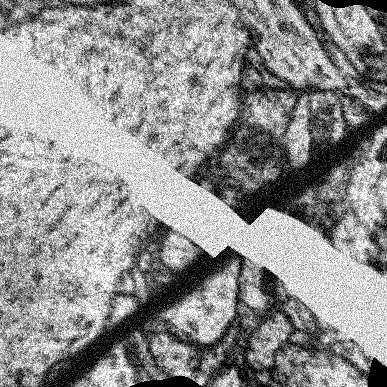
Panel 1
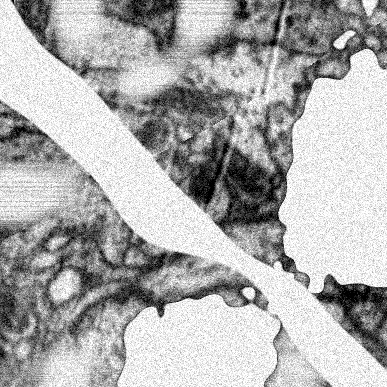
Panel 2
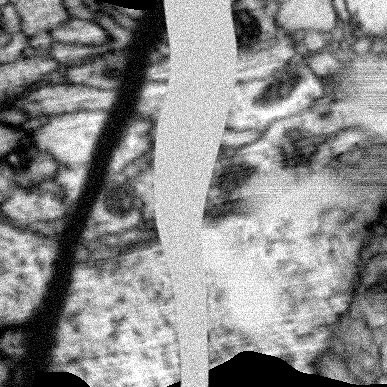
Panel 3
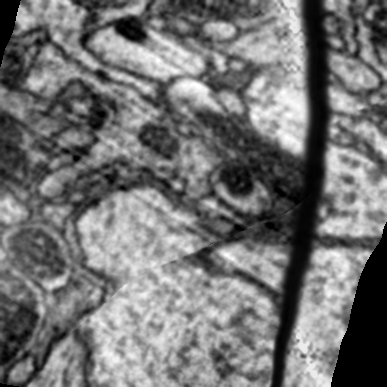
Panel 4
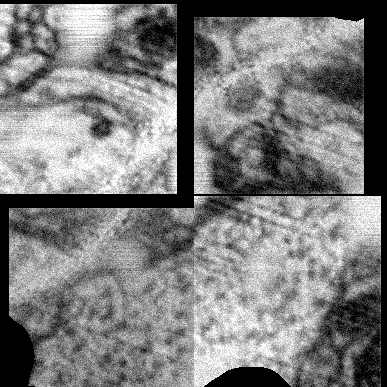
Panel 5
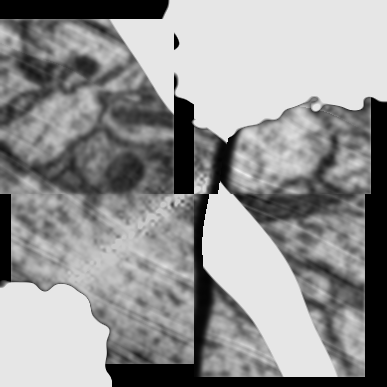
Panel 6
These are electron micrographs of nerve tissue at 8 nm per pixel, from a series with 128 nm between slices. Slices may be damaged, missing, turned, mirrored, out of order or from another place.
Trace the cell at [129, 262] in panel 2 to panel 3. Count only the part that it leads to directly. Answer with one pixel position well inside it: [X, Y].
[133, 235]

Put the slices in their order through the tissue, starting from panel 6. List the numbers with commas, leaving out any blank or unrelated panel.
6, 1, 5, 3, 4, 2

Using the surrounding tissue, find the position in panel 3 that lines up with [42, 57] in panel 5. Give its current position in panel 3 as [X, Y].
[42, 68]

